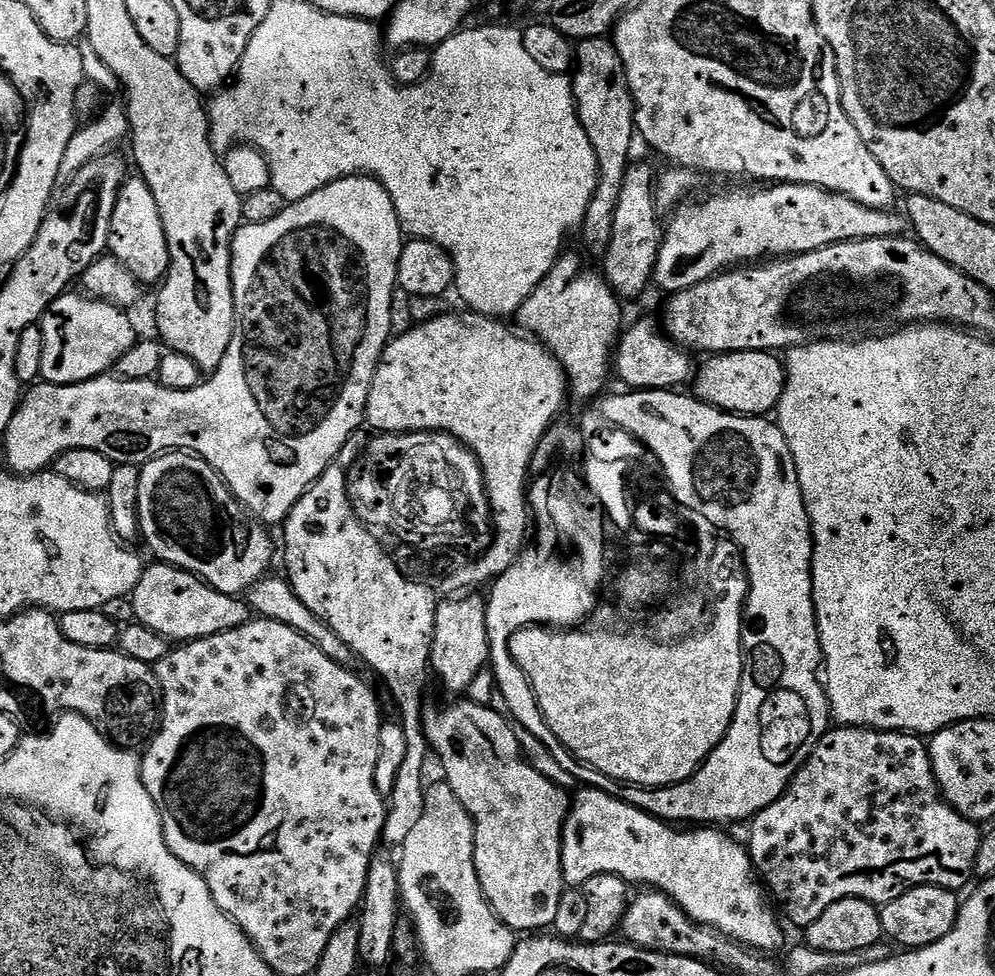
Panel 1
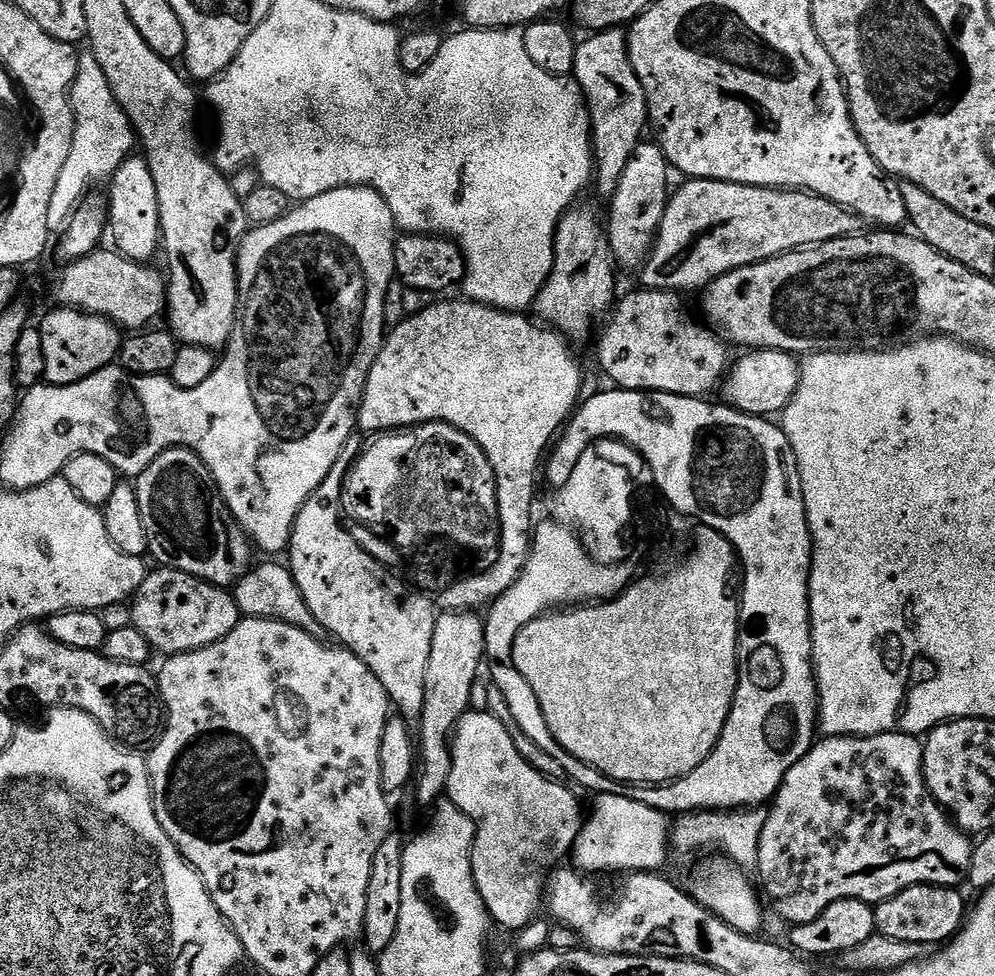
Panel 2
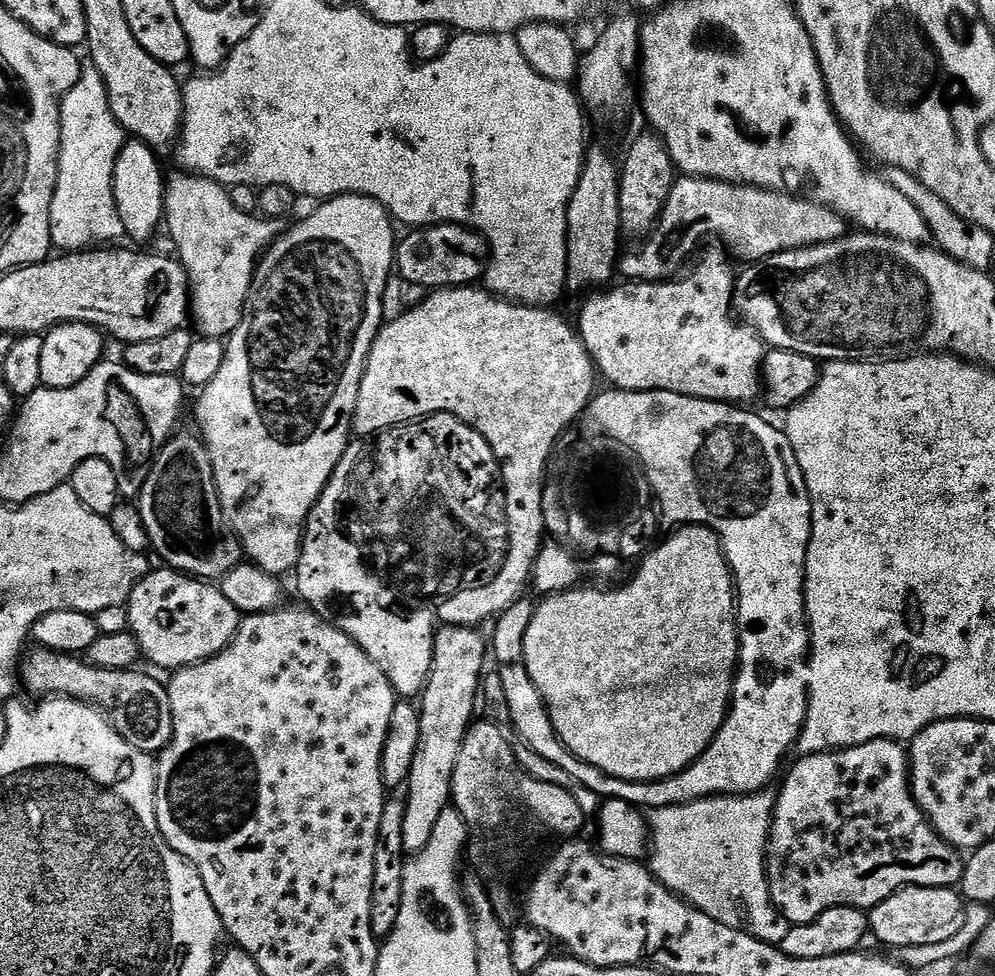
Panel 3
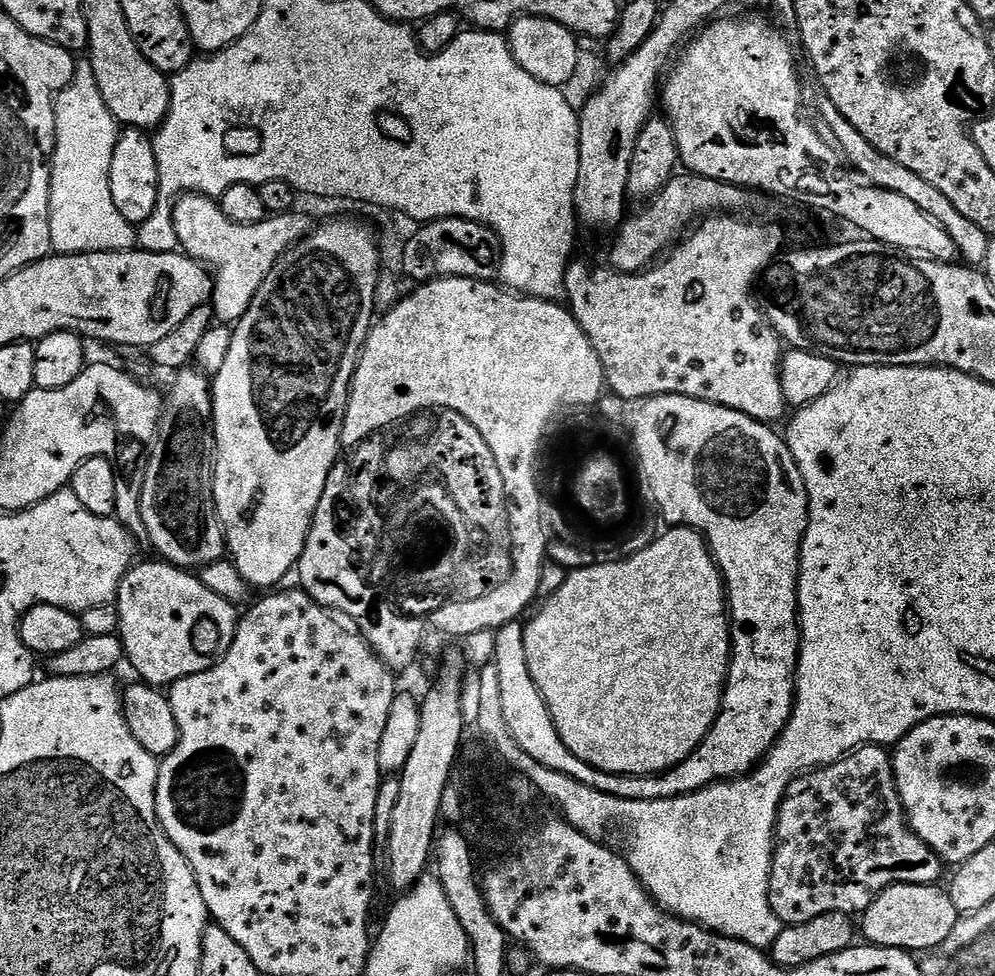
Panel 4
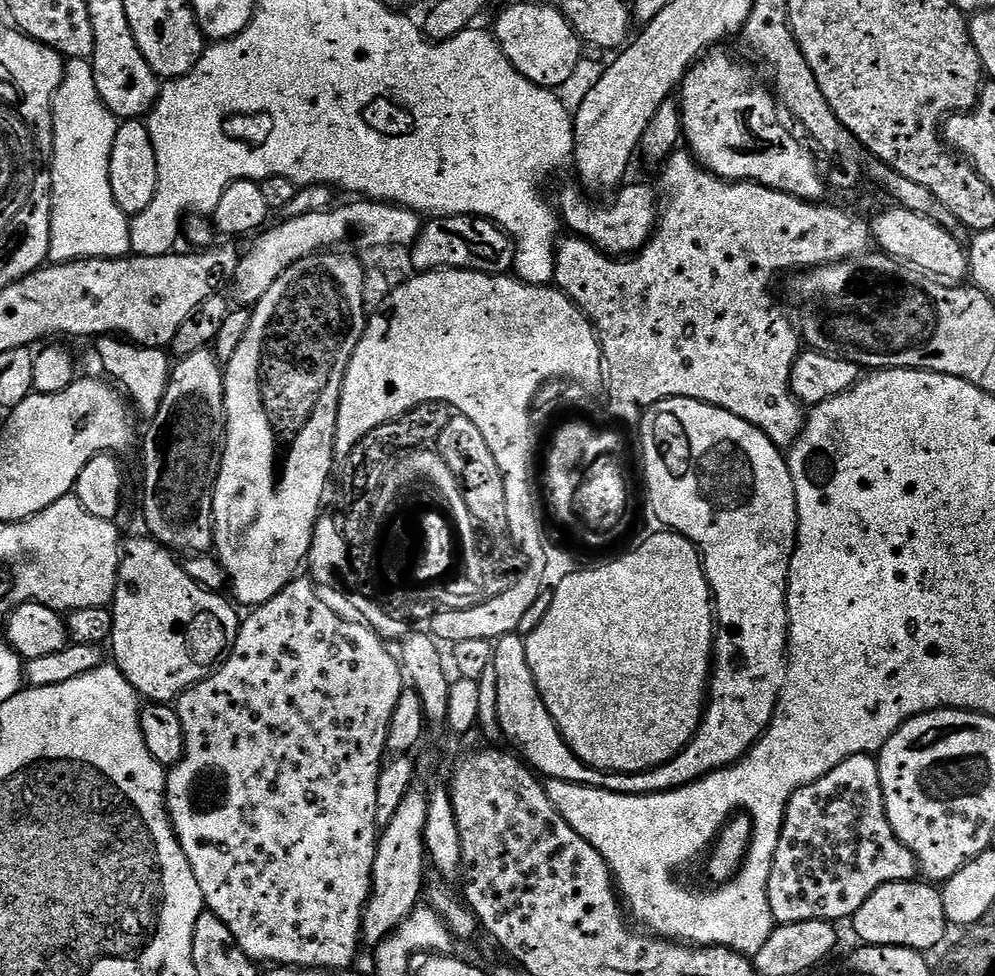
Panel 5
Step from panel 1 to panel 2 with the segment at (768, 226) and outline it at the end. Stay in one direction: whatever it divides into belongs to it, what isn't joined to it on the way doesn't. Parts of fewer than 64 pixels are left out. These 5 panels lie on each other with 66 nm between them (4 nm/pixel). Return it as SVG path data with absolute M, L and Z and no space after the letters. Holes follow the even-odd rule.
M691 178L683 181L685 184L680 189L673 191L668 198L668 205L664 211L662 218L662 226L660 232L656 236L656 244L652 247L652 252L648 255L648 259L644 261L643 268L639 269L638 276L645 289L653 292L675 292L677 294L685 294L684 292L692 292L703 290L712 283L718 276L725 276L727 272L733 272L739 268L745 268L751 264L757 264L763 260L769 260L775 256L781 256L784 252L794 252L802 248L811 248L818 244L825 244L831 240L837 240L843 236L855 236L861 231L862 221L860 217L853 214L849 208L838 206L834 202L830 202L821 196L813 196L811 192L803 190L789 190L787 188L763 188L762 186L750 186L749 184L735 184L734 182L722 182L721 180L694 180Z

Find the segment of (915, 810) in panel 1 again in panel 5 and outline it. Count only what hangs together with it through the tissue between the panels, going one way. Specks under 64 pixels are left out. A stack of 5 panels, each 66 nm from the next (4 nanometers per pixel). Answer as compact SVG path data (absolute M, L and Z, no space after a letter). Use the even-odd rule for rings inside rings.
M871 755L846 758L818 782L799 788L786 806L768 883L772 918L777 925L811 920L847 921L874 890L903 880L915 881L917 876L916 855L902 846L886 818L879 763Z

